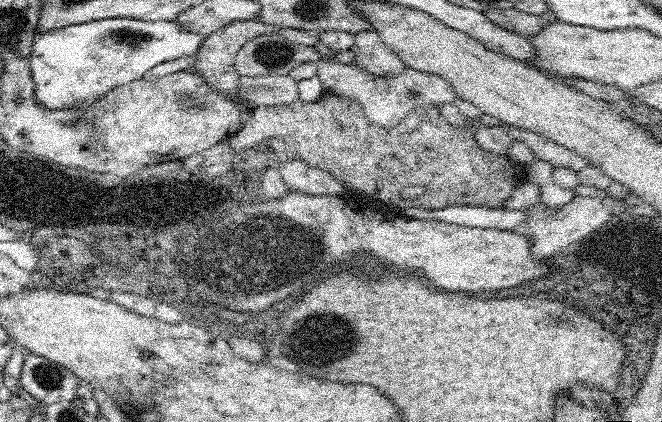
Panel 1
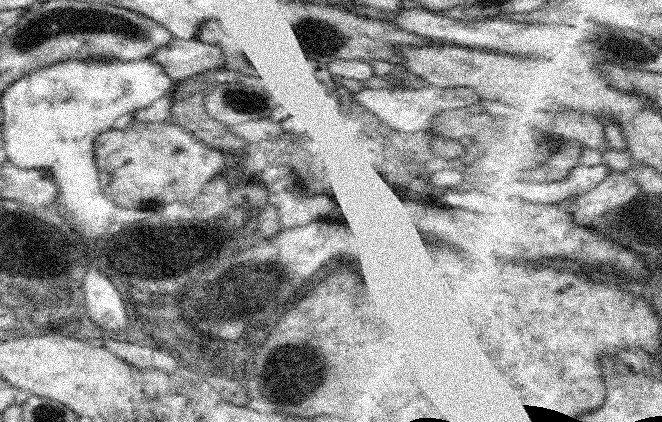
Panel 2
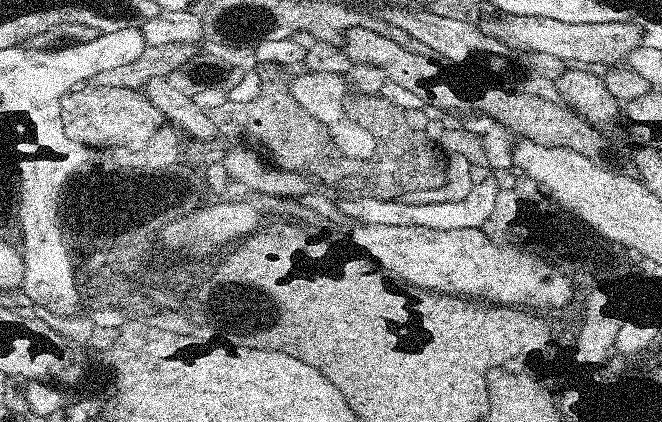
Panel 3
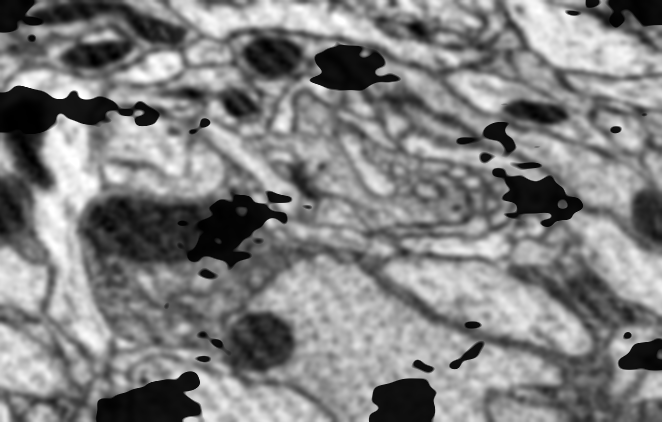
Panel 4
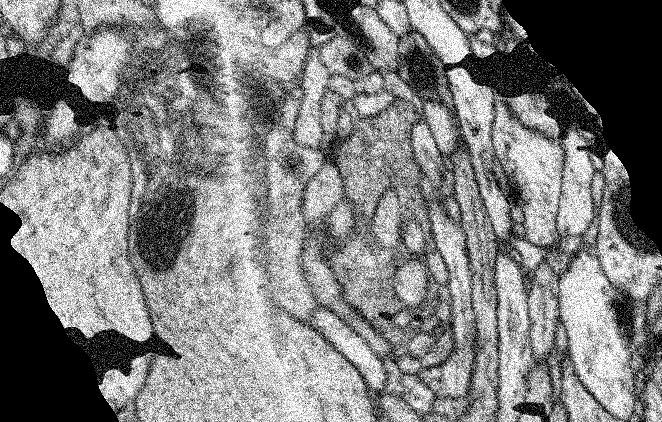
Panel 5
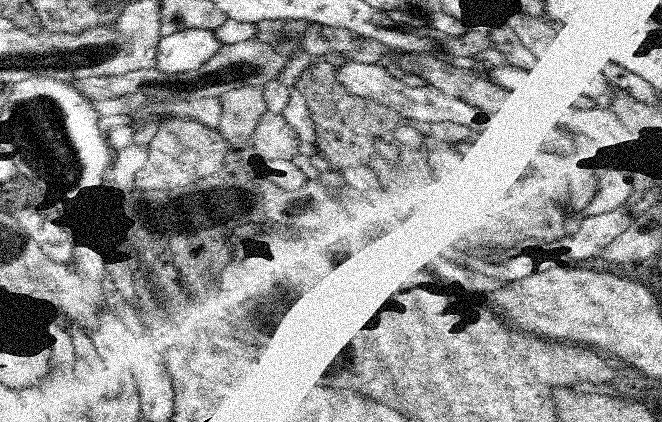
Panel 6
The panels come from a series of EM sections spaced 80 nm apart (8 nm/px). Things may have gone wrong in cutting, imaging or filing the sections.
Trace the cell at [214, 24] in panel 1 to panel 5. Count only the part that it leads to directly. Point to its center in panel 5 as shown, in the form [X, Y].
[392, 13]

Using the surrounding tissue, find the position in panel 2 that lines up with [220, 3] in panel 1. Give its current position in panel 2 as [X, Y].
[172, 46]

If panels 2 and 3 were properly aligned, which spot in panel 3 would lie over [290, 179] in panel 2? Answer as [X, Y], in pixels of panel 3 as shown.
[228, 144]

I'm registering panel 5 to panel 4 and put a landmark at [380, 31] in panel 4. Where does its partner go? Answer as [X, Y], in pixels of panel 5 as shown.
[492, 165]

